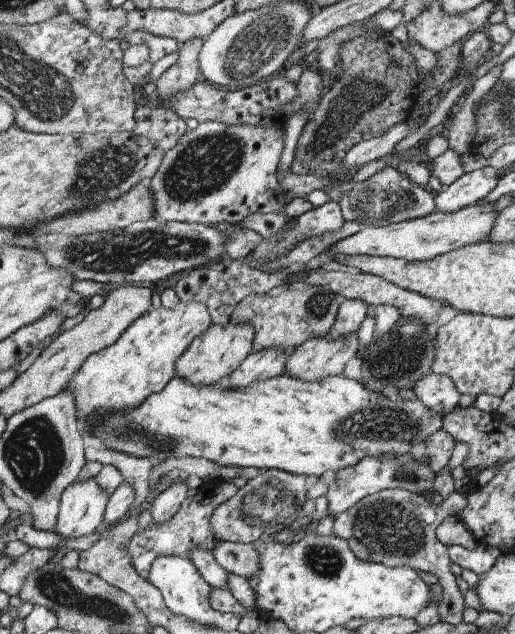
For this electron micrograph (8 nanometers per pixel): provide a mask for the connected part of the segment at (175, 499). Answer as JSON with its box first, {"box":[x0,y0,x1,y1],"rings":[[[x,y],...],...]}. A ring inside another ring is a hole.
{"box":[149,480,188,525],"rings":[[[176,480],[170,487],[166,487],[164,491],[156,495],[149,507],[152,525],[162,525],[176,515],[181,502],[186,498],[186,491],[188,491],[186,488],[185,481]]]}

